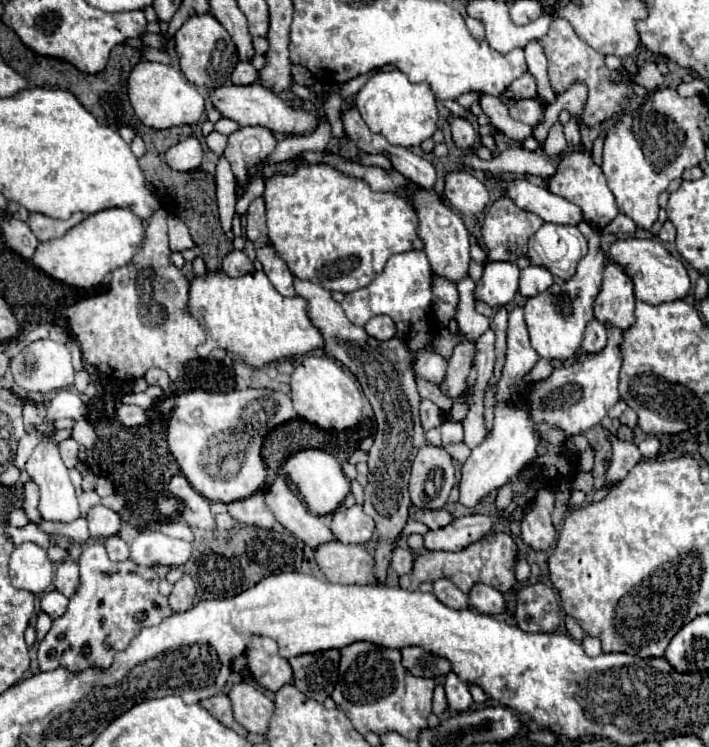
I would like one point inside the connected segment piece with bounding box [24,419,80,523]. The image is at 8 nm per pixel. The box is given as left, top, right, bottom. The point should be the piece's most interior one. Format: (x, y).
(58, 502)

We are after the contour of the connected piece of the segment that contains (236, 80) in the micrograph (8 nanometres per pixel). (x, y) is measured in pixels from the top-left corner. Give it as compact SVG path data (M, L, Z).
M238 63L230 79L234 85L250 85L258 79L258 71L250 63Z

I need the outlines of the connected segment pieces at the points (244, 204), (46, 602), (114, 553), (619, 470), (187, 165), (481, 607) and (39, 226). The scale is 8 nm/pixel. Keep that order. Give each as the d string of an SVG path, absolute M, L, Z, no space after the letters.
M258 169L258 173L256 173L256 177L254 177L254 181L244 189L244 193L238 197L238 201L236 201L236 215L244 215L246 213L246 209L248 209L248 205L256 199L256 197L260 197L264 193L264 177L262 177L262 169Z
M46 591L40 605L42 605L42 611L46 611L52 619L56 619L66 613L68 597L64 597L60 591Z
M118 535L106 539L104 545L106 545L108 557L110 557L112 561L126 561L126 559L130 557L130 549L128 549L128 545L126 545Z
M610 435L610 439L612 439L614 455L612 455L612 461L610 461L610 467L606 473L606 483L616 483L616 481L624 479L636 463L640 463L642 455L634 443L618 441L614 435Z
M188 137L184 141L180 141L178 145L170 147L166 151L166 163L174 169L174 171L192 171L200 165L202 161L202 141L196 137Z
M474 585L470 593L470 605L486 615L500 615L506 611L504 595L488 585Z
M30 213L28 225L30 225L30 229L36 233L36 237L40 241L50 241L50 239L62 237L66 231L70 231L74 225L78 225L84 217L86 217L84 213L74 213L70 219L60 221L60 219L46 217L42 213Z

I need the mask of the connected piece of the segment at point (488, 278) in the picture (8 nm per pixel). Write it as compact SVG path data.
M492 261L484 267L482 279L476 283L476 299L486 301L490 307L502 307L514 299L518 293L518 281L520 281L520 267L510 261Z

